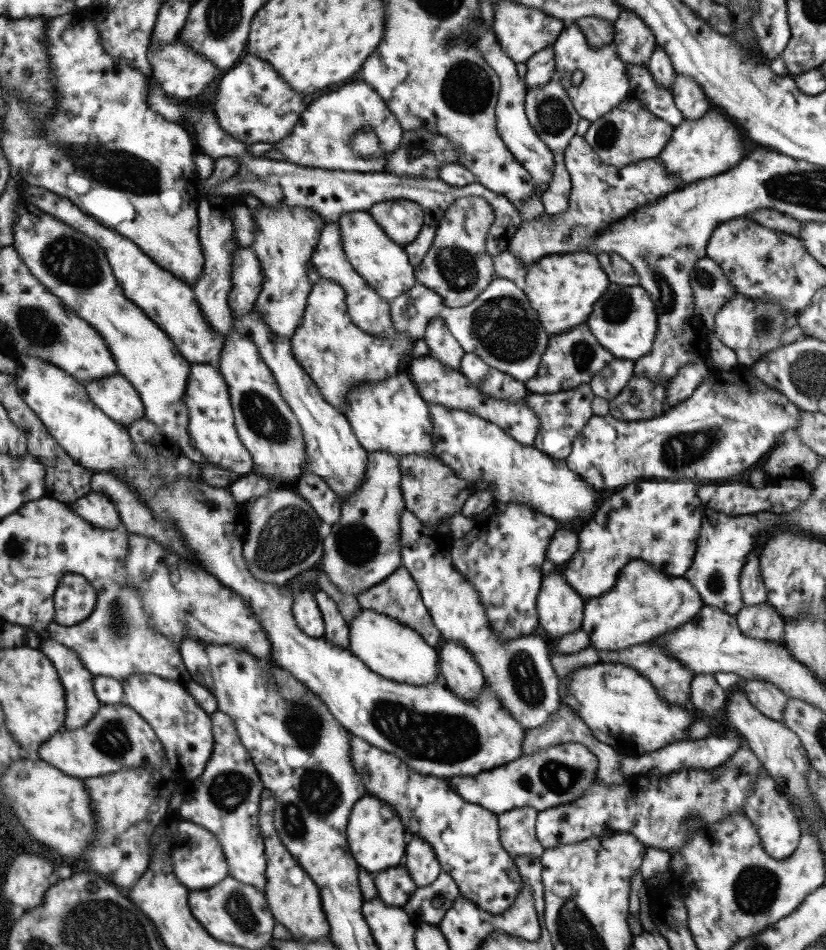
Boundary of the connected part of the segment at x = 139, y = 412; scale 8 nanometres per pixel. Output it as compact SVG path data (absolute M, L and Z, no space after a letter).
M119 374L83 385L91 402L113 422L127 426L144 417L144 408L133 386Z

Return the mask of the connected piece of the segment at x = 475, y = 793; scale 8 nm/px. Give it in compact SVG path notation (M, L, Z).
M566 742L533 754L522 754L515 760L473 776L453 776L447 781L455 794L496 815L527 805L542 811L580 798L594 782L597 767L597 757L585 746Z

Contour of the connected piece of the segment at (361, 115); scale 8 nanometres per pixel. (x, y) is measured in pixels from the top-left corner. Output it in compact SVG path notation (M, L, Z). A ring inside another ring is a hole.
M365 81L345 84L345 86L341 86L339 90L329 92L329 94L325 94L325 96L319 96L317 100L313 100L313 102L301 112L299 122L295 124L295 128L291 128L291 132L289 132L285 138L272 143L272 146L274 150L277 150L277 152L283 155L285 161L291 164L297 164L297 166L325 168L325 170L328 171L355 171L365 173L383 171L386 163L385 156L371 156L362 159L361 157L355 156L355 154L349 150L352 136L354 136L360 128L370 128L375 133L379 143L379 150L381 150L383 155L395 151L395 148L398 148L398 144L402 139L403 130L399 126L397 119L387 108L383 99Z

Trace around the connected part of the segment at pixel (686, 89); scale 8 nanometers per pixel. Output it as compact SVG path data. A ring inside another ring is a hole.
M676 74L669 91L672 94L674 105L679 109L683 119L698 119L712 108L705 93L688 76Z

